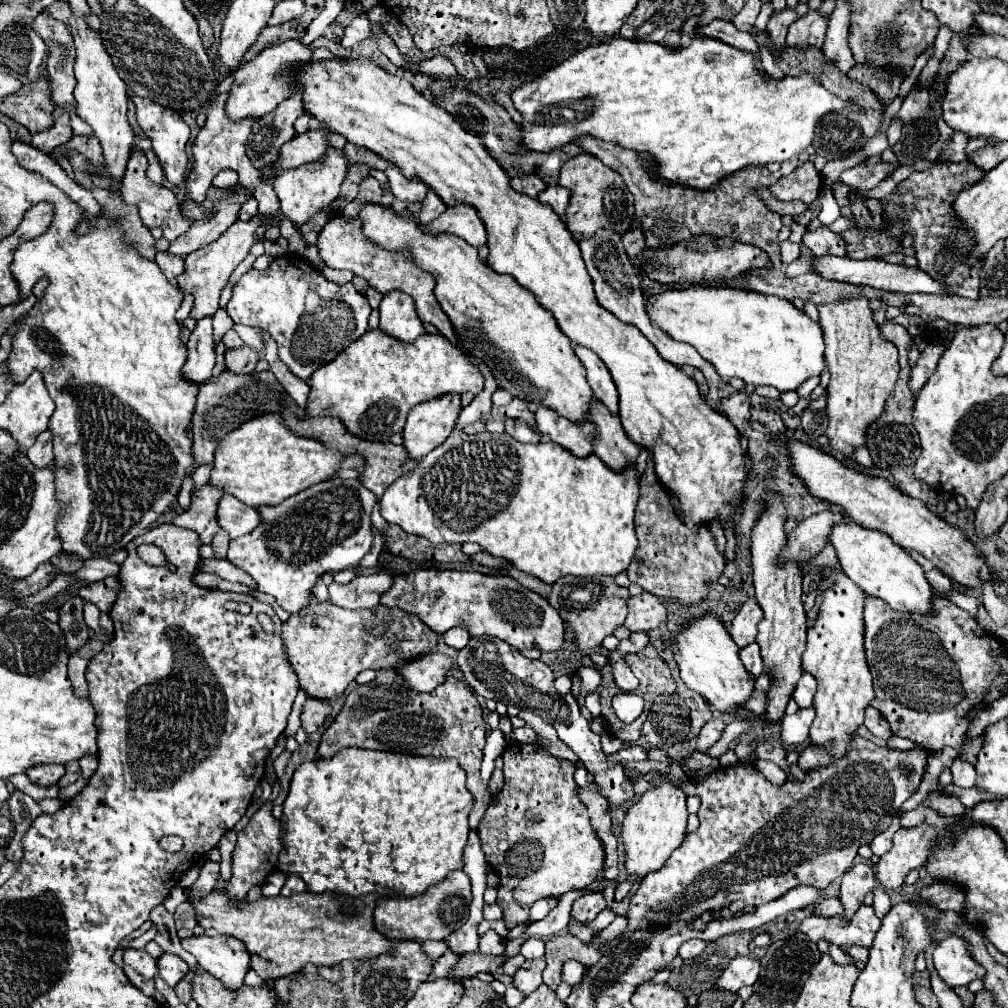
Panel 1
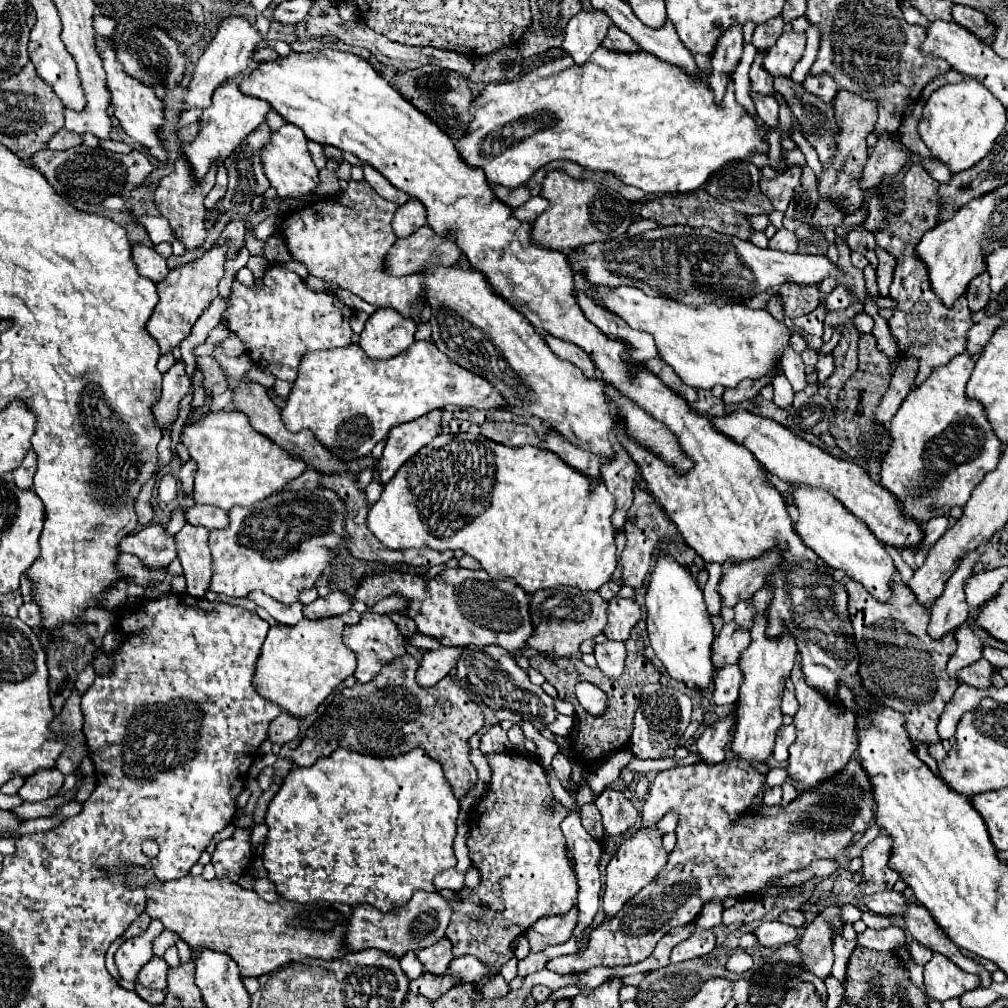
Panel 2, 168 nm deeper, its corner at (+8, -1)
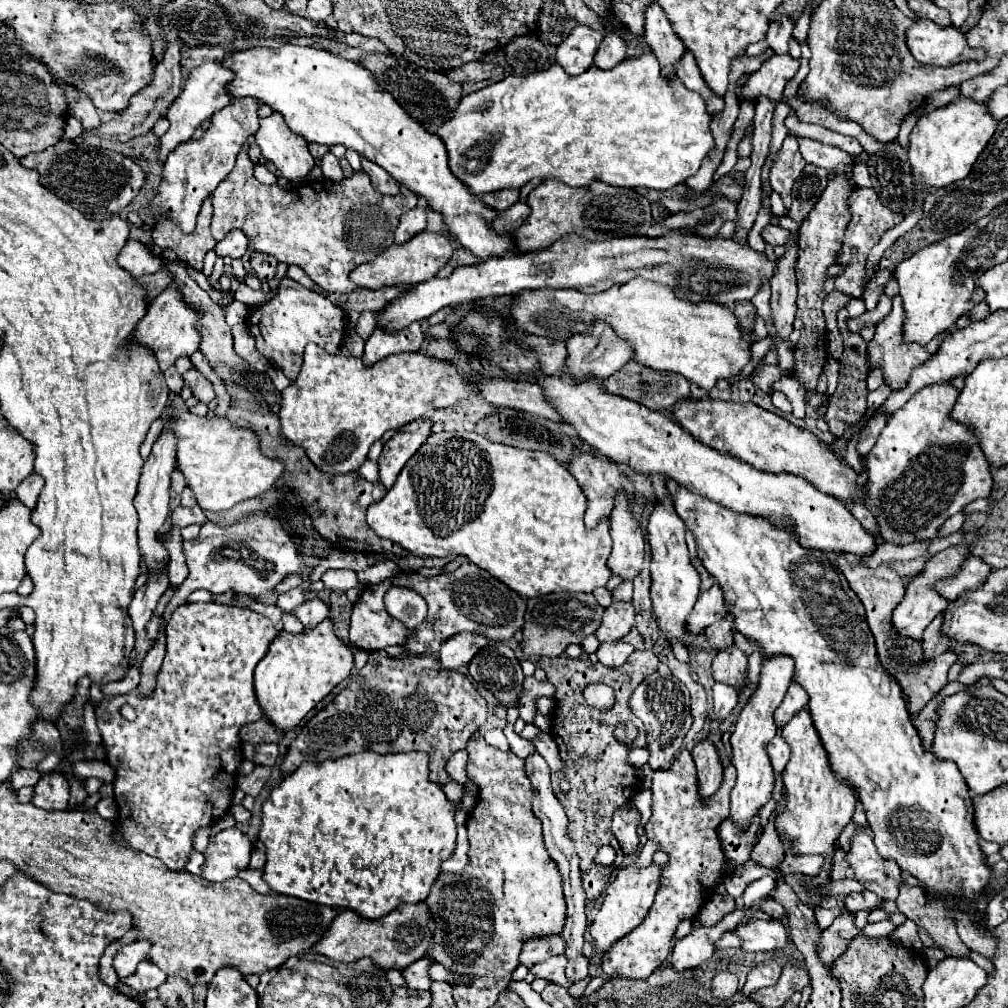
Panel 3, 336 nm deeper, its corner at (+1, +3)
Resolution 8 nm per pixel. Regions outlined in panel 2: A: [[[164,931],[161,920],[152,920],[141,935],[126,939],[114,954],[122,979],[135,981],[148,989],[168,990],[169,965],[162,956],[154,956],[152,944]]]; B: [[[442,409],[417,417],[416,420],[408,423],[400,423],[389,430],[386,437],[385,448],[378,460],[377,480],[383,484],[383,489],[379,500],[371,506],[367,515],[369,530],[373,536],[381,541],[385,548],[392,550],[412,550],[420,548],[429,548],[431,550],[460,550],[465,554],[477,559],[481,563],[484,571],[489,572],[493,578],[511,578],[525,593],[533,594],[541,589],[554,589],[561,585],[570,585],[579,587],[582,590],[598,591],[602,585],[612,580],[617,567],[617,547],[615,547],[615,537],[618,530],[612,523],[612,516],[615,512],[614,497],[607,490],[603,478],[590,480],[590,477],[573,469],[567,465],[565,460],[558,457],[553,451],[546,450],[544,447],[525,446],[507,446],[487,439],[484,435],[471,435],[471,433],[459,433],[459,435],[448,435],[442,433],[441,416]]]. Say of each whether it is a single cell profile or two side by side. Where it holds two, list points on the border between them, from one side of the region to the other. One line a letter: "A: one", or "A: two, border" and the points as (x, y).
A: two, border (153, 955), (136, 975), (136, 981)
B: two, border (441, 433), (429, 444), (425, 444), (417, 450), (383, 484)

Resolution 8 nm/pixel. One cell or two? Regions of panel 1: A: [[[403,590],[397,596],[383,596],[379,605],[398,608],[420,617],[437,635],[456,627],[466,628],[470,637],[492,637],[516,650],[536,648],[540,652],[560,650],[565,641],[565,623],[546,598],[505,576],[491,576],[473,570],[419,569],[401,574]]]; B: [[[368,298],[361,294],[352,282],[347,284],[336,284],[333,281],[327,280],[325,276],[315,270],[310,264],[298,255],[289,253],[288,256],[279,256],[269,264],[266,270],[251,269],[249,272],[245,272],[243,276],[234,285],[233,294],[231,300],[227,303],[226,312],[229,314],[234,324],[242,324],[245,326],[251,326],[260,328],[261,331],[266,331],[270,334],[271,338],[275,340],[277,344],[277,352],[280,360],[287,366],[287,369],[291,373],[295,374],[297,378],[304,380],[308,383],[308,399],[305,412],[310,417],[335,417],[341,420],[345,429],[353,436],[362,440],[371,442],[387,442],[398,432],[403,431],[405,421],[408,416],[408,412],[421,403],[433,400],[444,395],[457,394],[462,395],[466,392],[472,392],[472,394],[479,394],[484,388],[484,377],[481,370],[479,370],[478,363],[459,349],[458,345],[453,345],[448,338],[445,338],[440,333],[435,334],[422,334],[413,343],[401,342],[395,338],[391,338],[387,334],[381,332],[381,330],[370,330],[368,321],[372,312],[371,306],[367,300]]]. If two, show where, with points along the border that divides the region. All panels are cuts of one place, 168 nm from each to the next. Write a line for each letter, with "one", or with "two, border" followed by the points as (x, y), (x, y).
A: one
B: two, border (369, 329), (363, 335), (357, 337), (333, 359), (321, 365), (308, 378), (308, 381)

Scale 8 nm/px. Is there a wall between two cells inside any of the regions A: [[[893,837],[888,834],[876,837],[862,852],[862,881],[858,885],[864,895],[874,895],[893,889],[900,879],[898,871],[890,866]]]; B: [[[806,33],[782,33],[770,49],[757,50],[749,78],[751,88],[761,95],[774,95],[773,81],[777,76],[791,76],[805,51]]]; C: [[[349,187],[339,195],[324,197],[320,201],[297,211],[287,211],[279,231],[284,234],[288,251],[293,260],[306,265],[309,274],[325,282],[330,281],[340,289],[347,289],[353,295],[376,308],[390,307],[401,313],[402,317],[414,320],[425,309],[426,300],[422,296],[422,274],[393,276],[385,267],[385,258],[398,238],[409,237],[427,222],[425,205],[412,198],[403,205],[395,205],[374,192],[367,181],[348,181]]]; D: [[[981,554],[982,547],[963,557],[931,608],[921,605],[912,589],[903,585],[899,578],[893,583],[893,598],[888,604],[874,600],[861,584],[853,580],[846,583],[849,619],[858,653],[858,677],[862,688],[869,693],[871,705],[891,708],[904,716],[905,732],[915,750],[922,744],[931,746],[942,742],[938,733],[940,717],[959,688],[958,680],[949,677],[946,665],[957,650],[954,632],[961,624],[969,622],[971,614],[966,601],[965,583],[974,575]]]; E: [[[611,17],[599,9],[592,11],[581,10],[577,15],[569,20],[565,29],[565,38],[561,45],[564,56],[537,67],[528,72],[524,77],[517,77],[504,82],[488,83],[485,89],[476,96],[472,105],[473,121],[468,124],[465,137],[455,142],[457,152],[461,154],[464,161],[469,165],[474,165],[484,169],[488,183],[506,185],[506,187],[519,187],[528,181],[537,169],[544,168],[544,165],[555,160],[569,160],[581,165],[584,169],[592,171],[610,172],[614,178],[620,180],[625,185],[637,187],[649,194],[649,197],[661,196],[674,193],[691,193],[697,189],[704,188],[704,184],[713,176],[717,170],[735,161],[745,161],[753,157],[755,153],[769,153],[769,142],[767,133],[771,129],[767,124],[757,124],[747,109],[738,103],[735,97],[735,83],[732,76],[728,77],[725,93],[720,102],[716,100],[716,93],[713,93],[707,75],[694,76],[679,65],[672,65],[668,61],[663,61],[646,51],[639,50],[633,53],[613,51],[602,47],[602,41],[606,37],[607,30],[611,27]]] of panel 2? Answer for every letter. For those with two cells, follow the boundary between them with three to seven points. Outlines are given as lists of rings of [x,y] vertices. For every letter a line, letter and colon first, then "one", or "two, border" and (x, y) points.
A: one
B: two, border (768, 50), (762, 60), (762, 64), (773, 78)
C: two, border (398, 206), (391, 219), (391, 228), (397, 238)
D: two, border (930, 608), (930, 617), (926, 628), (933, 637), (939, 637), (950, 630), (954, 631)
E: two, border (601, 46), (580, 64), (569, 55), (565, 55)

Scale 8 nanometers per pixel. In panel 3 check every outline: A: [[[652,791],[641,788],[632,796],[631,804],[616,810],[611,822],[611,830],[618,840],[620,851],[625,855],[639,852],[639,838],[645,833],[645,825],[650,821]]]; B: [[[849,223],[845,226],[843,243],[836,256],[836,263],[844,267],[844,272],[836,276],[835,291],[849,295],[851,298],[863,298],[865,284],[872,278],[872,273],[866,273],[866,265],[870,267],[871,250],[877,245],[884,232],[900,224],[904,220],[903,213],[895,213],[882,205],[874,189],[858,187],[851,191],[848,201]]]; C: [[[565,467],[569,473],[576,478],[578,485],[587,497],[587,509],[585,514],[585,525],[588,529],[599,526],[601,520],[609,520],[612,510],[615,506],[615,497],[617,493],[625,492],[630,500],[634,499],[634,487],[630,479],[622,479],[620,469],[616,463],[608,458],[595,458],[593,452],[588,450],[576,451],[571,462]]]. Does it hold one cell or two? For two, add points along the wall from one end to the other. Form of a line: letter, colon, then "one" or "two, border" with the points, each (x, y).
A: two, border (631, 802), (640, 815), (635, 830), (639, 837)
B: one
C: one

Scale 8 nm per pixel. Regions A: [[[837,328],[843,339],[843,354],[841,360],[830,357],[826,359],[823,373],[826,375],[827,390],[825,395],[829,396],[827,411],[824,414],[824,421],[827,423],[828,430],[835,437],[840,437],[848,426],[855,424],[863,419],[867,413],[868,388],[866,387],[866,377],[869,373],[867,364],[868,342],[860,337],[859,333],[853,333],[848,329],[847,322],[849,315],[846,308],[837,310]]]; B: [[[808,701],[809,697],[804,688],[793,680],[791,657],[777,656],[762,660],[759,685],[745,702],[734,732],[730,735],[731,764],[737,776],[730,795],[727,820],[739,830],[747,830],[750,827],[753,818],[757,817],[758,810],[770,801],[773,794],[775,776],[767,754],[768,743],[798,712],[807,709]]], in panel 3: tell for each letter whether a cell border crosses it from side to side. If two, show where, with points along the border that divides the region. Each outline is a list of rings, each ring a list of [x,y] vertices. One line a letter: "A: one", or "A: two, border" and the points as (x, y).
A: two, border (839, 360), (837, 386), (830, 396)
B: two, border (793, 680), (788, 685), (783, 699), (775, 708), (772, 716), (778, 732)

